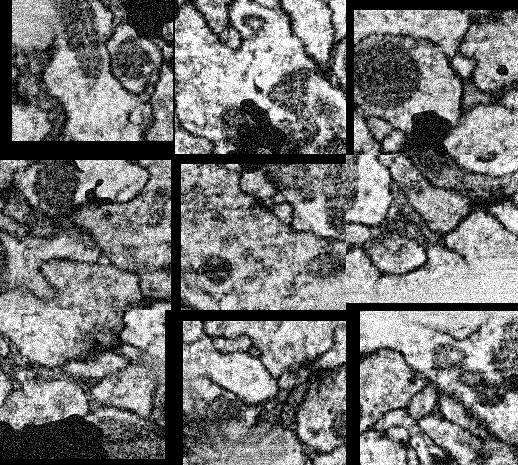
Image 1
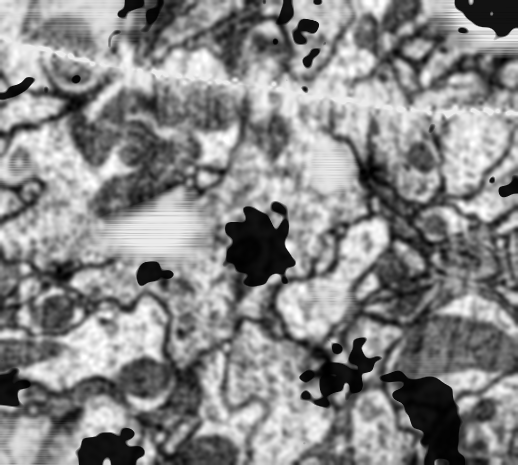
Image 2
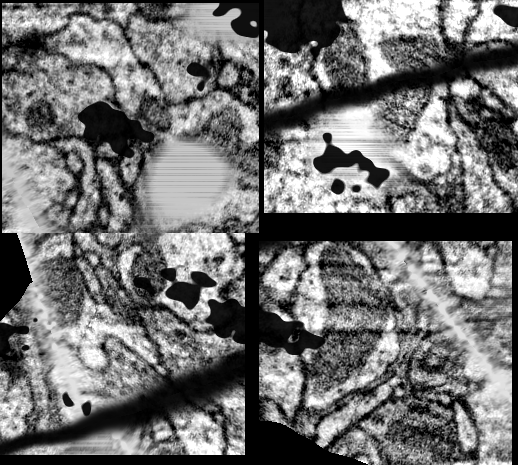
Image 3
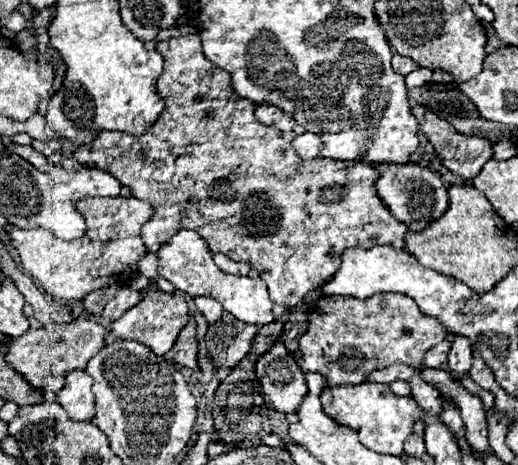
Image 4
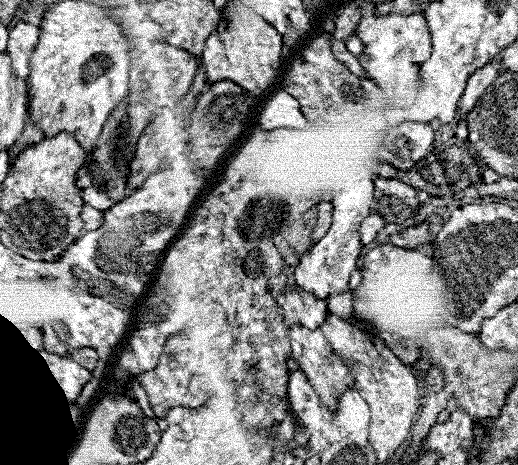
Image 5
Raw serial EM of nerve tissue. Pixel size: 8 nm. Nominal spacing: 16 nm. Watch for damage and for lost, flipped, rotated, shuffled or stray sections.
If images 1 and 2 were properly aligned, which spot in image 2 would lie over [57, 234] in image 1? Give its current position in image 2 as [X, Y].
[197, 385]

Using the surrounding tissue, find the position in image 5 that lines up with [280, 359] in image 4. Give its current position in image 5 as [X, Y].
[390, 149]

